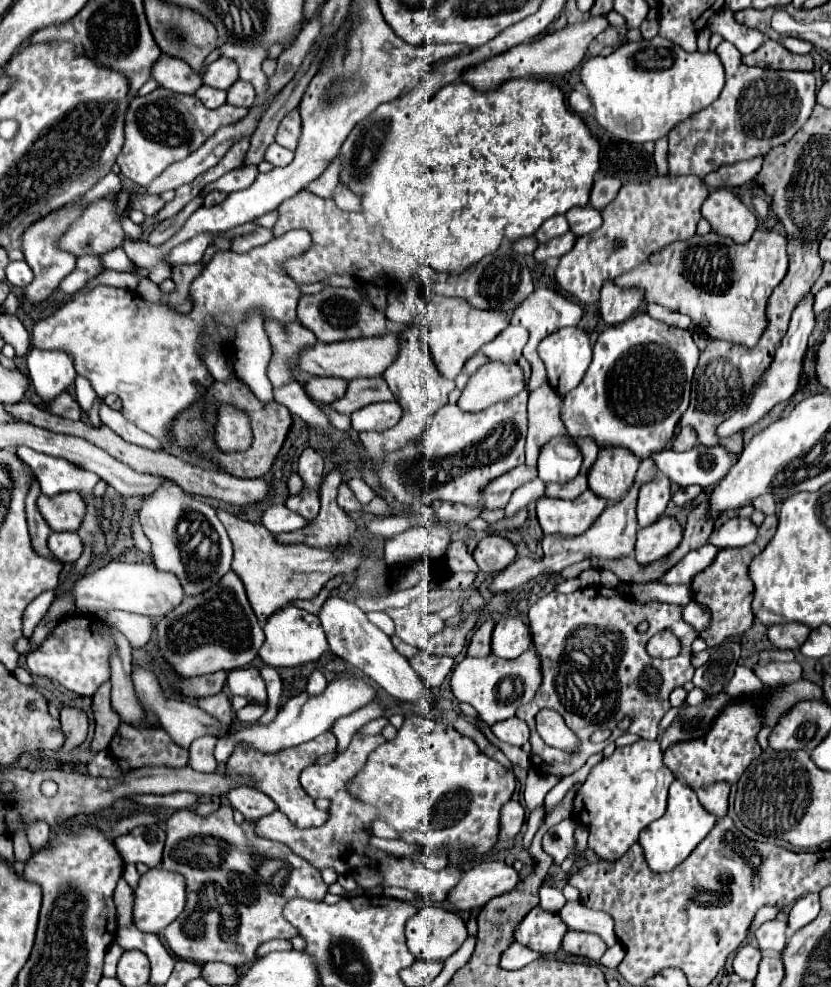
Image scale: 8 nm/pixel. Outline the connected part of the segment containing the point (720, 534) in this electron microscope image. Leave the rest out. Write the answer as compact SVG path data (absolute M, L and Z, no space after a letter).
M733 517L733 519L727 519L719 529L711 533L709 543L713 543L719 549L743 547L747 543L753 543L755 535L757 535L757 525L749 517L745 519Z

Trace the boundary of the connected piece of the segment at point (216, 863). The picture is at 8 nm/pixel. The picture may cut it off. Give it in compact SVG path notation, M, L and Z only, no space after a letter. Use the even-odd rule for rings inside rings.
M221 805L209 817L199 817L191 809L175 811L167 819L167 841L163 851L161 867L185 877L187 885L187 903L181 915L163 929L163 937L169 949L179 959L189 959L195 963L209 963L209 961L223 961L233 967L249 965L257 959L255 951L259 945L271 939L293 939L297 937L295 927L283 919L283 907L295 899L303 897L309 901L323 901L327 895L327 885L321 879L321 873L311 867L309 861L295 855L287 845L271 839L257 837L253 833L253 823L245 821L237 825L233 821L233 809L229 805ZM263 859L275 859L275 875L265 877L257 875L257 865Z

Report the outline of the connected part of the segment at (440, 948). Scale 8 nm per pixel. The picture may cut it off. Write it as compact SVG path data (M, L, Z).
M441 907L419 909L405 925L407 947L417 959L439 959L451 957L467 939L465 921Z

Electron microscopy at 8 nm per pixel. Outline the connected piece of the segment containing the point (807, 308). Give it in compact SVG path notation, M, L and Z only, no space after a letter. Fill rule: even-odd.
M811 293L803 295L803 299L799 299L799 303L795 305L795 311L791 315L791 321L789 321L789 329L781 341L781 345L777 347L777 353L775 353L775 359L771 363L771 367L761 375L761 379L755 383L753 387L753 393L751 397L747 399L743 411L737 411L733 417L729 417L721 427L719 427L719 435L727 437L727 435L733 435L741 429L747 429L751 427L755 421L759 421L765 413L769 413L777 403L793 397L793 393L797 391L797 385L799 385L799 375L801 375L801 369L803 369L803 359L805 359L805 353L807 353L807 339L815 327L815 311L813 311L813 301L815 297Z

